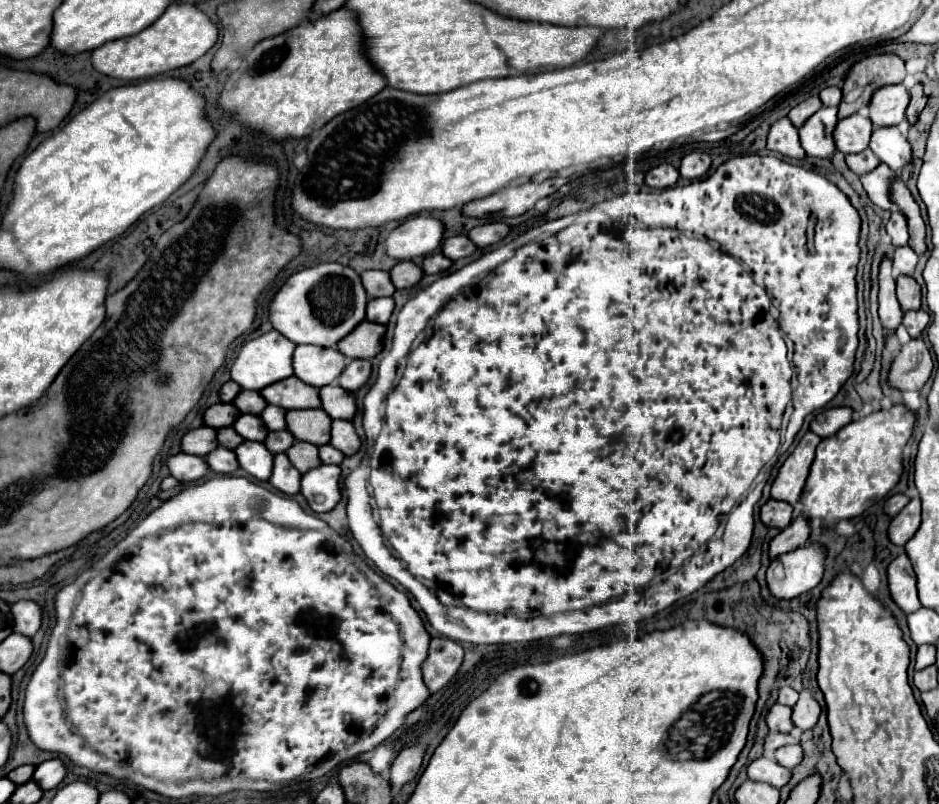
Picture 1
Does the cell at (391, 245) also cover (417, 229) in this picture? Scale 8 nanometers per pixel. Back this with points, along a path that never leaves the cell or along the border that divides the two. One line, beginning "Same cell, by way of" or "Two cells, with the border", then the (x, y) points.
Same cell, by way of (403, 238)

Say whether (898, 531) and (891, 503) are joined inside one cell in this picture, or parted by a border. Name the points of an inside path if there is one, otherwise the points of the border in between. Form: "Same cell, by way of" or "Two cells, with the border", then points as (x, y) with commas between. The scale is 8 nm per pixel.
Two cells, with the border (891, 518), (897, 515), (909, 503), (910, 499)

